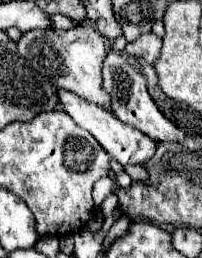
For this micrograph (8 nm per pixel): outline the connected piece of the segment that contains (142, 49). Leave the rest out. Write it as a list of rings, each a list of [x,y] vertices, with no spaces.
[[[143,34],[141,38],[133,40],[127,44],[125,52],[131,54],[131,56],[137,56],[137,58],[143,58],[145,62],[153,64],[159,56],[159,50],[161,50],[161,38],[157,38],[155,34]]]

